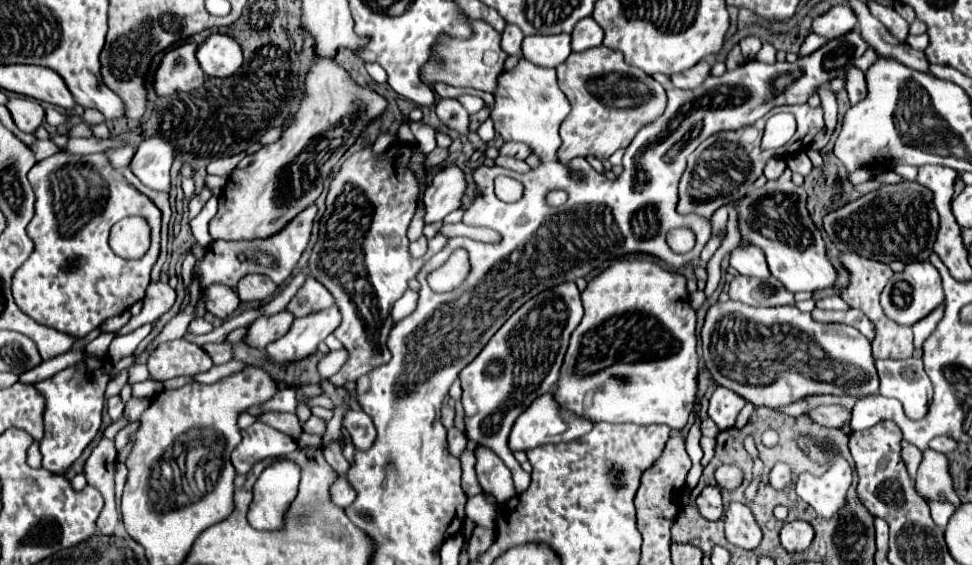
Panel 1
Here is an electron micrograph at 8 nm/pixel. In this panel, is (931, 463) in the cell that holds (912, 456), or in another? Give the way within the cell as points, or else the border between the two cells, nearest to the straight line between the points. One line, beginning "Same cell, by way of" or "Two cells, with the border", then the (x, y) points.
Two cells, with the border (915, 481), (919, 465), (921, 464), (923, 458), (922, 451)

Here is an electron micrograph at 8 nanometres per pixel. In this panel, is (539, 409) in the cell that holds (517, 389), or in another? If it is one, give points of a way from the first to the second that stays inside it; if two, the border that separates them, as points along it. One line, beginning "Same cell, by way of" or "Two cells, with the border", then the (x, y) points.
Two cells, with the border (513, 453), (508, 448), (508, 436), (516, 418), (519, 418), (520, 414), (536, 398), (551, 393)

